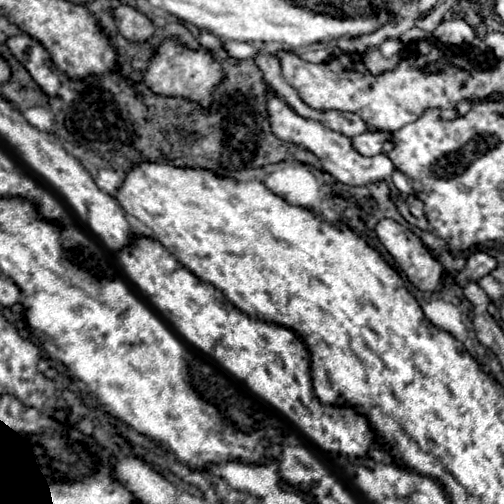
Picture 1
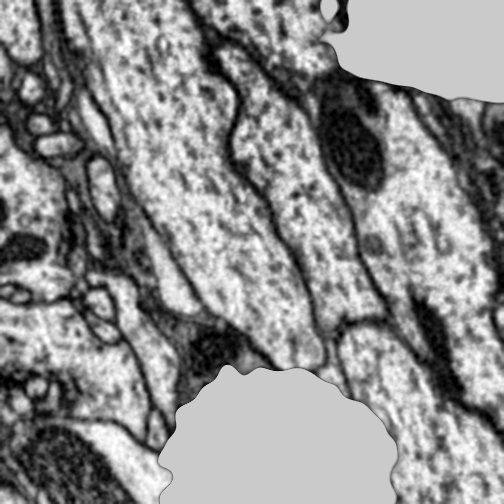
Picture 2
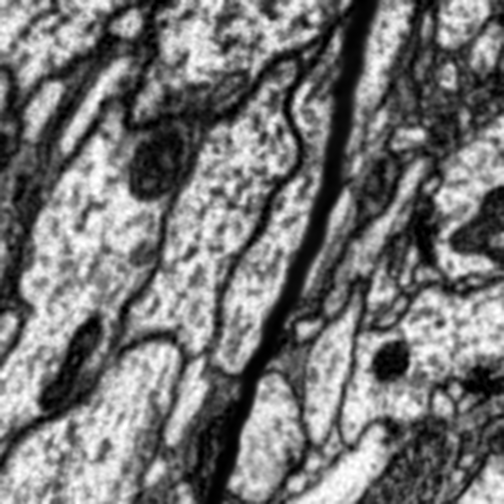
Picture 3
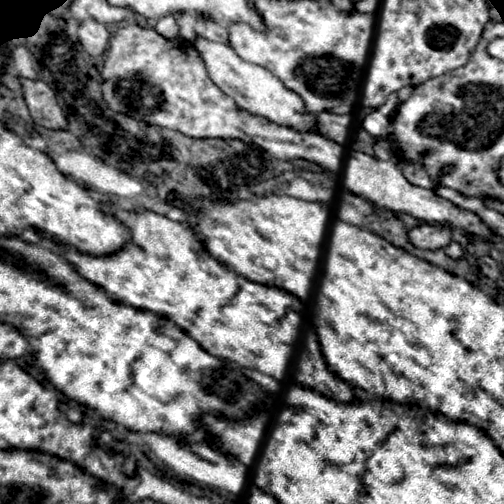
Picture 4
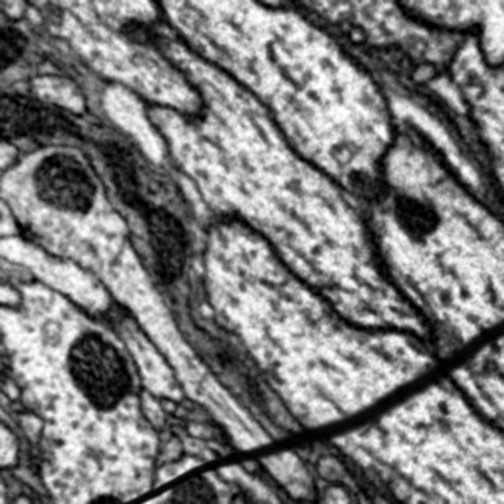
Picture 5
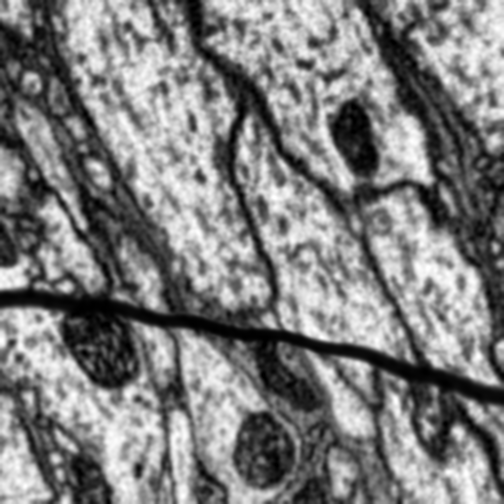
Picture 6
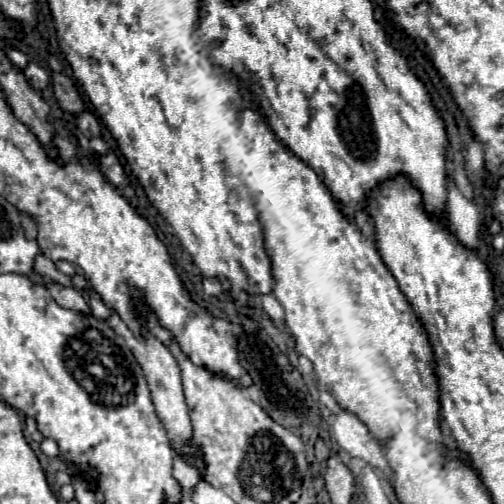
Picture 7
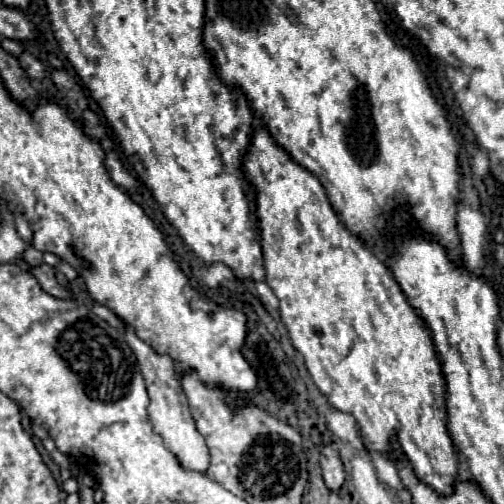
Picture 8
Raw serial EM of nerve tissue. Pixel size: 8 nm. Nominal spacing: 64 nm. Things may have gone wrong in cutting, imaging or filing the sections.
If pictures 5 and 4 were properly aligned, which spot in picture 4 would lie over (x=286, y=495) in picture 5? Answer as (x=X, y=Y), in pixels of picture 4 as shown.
(x=496, y=219)

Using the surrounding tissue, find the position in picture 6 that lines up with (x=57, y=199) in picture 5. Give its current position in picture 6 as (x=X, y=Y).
(x=244, y=450)

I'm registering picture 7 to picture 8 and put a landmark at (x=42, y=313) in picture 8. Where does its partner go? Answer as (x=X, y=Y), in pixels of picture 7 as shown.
(x=45, y=319)

